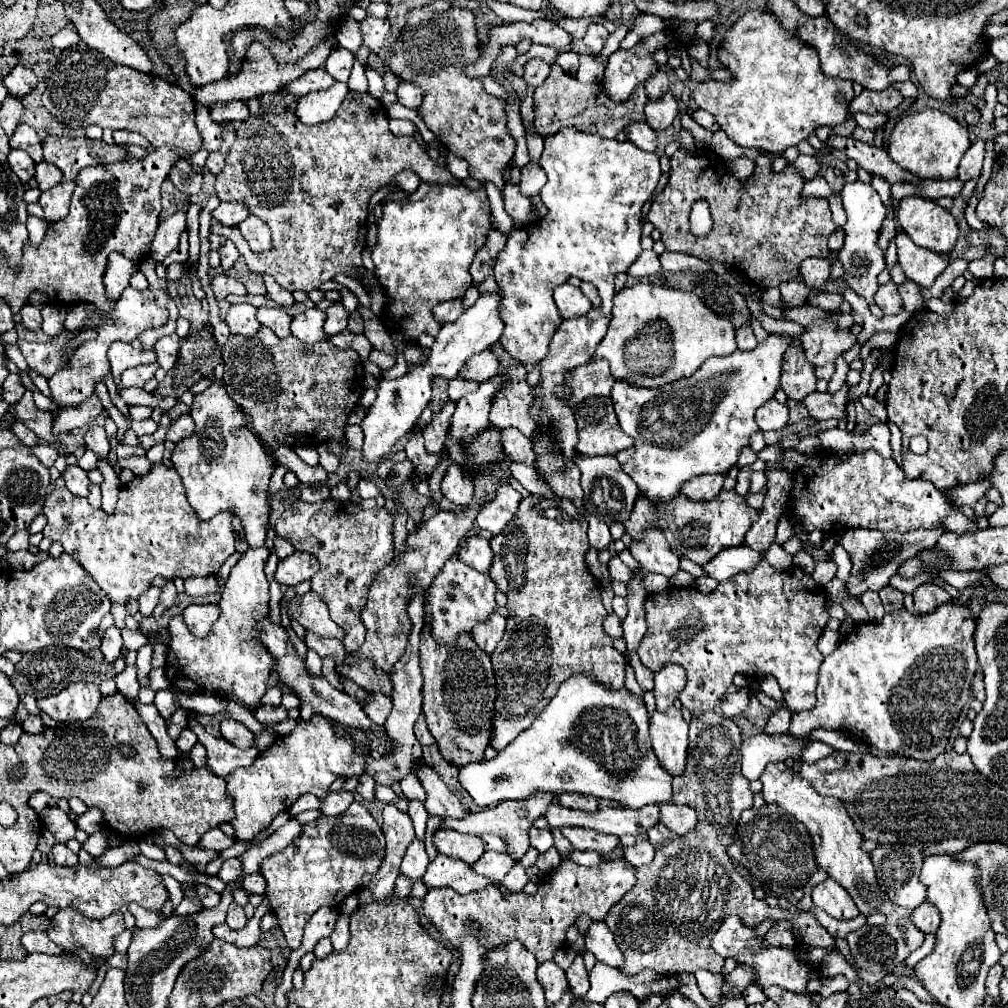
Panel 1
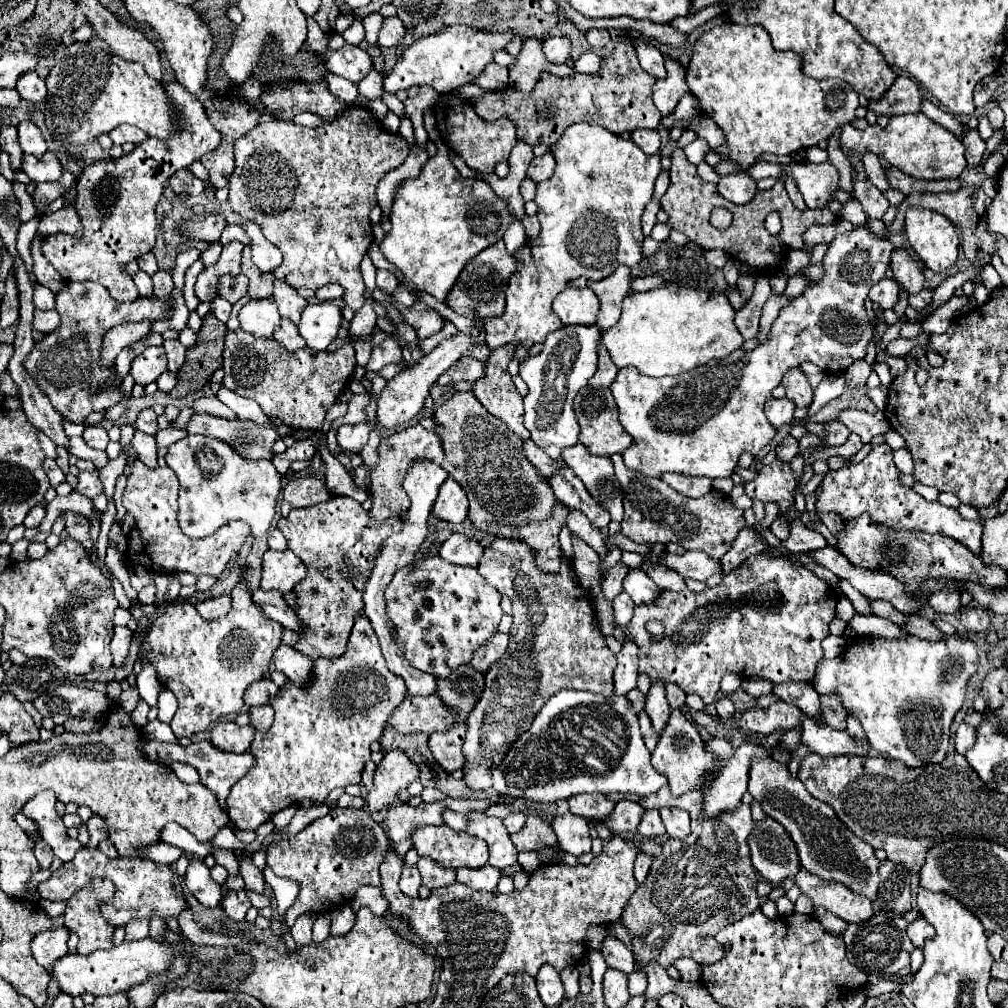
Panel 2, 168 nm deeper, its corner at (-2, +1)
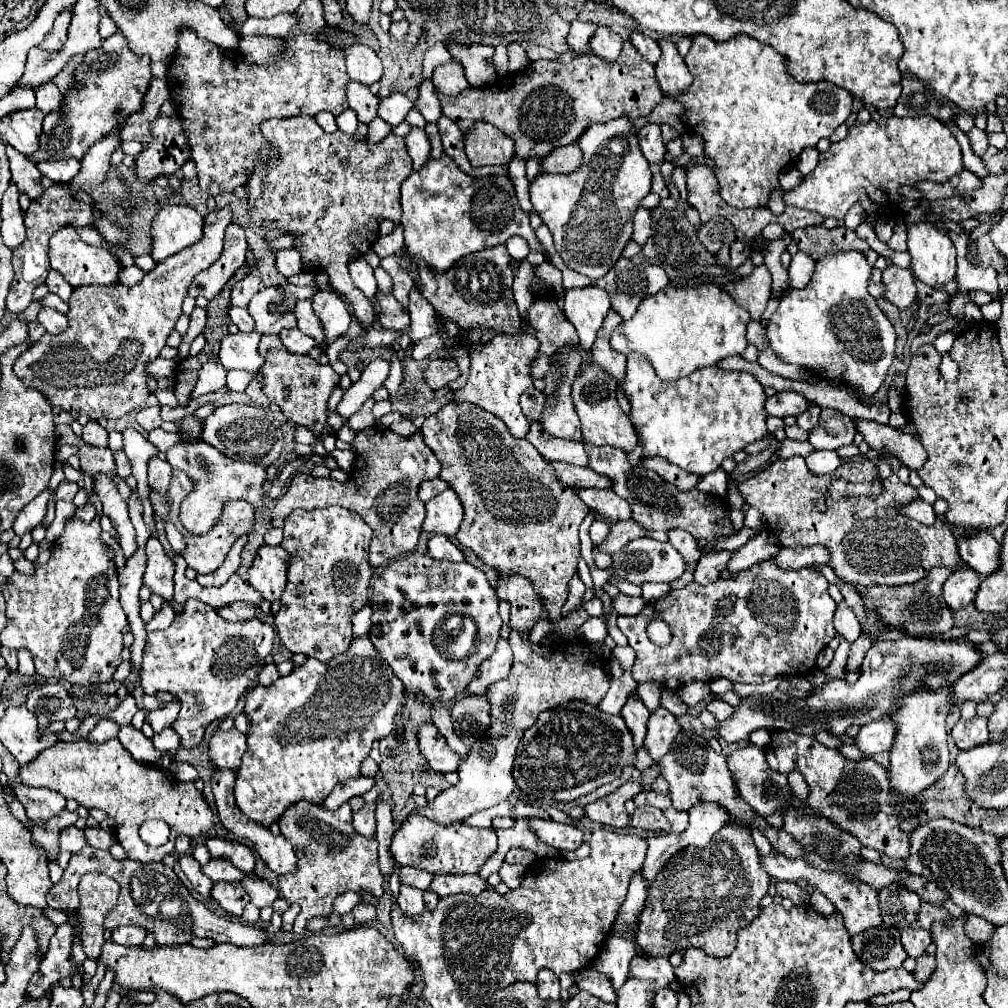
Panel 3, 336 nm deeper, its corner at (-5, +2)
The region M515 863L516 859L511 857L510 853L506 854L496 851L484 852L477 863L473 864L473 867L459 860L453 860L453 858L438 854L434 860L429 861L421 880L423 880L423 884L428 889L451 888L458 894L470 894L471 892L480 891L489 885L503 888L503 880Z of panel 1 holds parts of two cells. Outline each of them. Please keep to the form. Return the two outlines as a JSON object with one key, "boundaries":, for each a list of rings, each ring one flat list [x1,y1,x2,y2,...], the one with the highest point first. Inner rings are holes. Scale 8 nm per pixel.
{"boundaries":[[[486,851,477,863,473,864,472,870,488,880,493,881,494,887,503,888,503,880,516,863,516,859,510,853]],[[442,854,429,861,421,880,428,889,451,888,458,894,470,894,493,885,492,880,476,874,468,864]]]}

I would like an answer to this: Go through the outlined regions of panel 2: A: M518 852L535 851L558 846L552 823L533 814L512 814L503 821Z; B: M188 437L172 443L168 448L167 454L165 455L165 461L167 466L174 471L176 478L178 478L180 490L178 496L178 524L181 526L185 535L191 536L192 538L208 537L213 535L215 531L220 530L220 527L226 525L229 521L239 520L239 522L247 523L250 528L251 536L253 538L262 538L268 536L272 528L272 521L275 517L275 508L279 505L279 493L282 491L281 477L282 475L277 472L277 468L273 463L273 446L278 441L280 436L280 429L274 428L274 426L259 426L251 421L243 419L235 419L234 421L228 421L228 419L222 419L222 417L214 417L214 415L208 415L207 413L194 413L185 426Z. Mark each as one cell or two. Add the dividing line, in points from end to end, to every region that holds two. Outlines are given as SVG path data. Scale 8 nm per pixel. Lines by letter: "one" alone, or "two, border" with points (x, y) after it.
A: two, border (527, 815), (524, 825), (517, 832), (510, 834)
B: two, border (188, 436), (198, 433), (216, 436), (231, 444), (245, 457), (271, 459)

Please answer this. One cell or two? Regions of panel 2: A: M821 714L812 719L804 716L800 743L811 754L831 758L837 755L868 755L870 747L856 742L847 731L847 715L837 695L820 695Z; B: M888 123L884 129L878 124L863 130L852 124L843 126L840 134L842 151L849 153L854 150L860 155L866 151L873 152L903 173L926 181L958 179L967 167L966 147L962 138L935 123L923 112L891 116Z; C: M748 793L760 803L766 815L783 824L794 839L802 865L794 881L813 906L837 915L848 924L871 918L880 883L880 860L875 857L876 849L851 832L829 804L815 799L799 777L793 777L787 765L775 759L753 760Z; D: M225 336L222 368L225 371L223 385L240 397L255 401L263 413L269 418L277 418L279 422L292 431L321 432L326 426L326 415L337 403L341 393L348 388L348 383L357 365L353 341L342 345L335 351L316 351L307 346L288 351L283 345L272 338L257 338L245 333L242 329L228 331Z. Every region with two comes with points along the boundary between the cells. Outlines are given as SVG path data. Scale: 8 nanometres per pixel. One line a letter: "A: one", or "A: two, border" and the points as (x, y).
A: two, border (813, 720), (837, 730), (844, 730)
B: one
C: two, border (802, 867), (826, 880), (841, 882), (849, 889), (857, 894), (866, 896), (874, 903)
D: one

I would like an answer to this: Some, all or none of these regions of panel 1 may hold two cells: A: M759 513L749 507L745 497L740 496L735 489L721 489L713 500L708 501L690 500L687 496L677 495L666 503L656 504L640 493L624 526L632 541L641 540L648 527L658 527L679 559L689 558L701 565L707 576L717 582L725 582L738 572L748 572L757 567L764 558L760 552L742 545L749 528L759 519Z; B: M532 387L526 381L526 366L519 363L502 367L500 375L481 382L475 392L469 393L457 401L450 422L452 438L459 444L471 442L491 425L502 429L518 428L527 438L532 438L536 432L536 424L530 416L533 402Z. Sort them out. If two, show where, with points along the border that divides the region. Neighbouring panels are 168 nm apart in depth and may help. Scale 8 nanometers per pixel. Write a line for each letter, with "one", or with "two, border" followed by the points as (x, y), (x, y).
A: two, border (741, 545), (726, 547), (701, 565)
B: two, border (500, 375), (505, 381), (491, 402), (491, 409), (488, 412), (491, 424)

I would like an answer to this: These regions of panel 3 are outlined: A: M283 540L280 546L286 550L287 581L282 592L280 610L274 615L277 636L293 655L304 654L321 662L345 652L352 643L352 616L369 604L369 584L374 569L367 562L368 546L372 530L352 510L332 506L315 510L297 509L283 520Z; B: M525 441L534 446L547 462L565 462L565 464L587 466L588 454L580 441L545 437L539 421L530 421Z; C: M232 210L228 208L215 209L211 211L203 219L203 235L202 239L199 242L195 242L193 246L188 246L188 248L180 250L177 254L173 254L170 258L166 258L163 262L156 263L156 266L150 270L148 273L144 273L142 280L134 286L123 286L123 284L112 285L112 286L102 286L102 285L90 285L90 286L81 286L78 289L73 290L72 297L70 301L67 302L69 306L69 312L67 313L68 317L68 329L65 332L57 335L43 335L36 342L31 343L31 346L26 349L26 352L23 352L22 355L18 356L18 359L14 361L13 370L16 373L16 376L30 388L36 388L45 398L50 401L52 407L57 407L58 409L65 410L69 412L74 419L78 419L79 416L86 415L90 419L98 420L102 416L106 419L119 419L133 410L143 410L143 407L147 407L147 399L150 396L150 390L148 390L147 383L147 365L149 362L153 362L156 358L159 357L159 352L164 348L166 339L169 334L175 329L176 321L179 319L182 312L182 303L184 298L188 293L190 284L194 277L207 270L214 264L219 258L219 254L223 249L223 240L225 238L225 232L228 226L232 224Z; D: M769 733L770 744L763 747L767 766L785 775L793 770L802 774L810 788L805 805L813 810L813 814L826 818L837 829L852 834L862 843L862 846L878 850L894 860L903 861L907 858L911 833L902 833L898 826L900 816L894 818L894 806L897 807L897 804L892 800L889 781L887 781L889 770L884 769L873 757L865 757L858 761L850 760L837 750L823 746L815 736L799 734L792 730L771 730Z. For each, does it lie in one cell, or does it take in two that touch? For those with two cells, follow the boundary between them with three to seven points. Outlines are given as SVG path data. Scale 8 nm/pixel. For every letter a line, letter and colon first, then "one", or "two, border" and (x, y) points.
A: one
B: one
C: one
D: one

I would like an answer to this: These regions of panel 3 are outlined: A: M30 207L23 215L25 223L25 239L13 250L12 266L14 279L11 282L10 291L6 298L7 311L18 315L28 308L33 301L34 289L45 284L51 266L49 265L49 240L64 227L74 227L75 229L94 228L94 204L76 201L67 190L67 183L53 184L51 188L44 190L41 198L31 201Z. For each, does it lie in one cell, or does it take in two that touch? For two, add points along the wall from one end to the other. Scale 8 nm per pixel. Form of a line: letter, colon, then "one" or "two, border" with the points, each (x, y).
A: one

